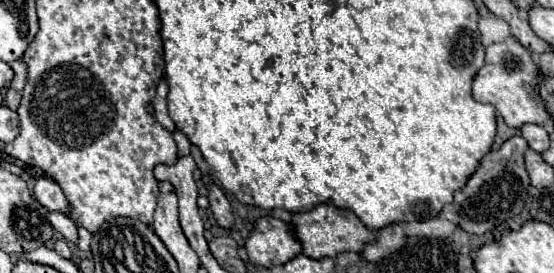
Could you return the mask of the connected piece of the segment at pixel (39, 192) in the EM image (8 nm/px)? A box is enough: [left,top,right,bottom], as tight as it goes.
[34,178,72,216]

